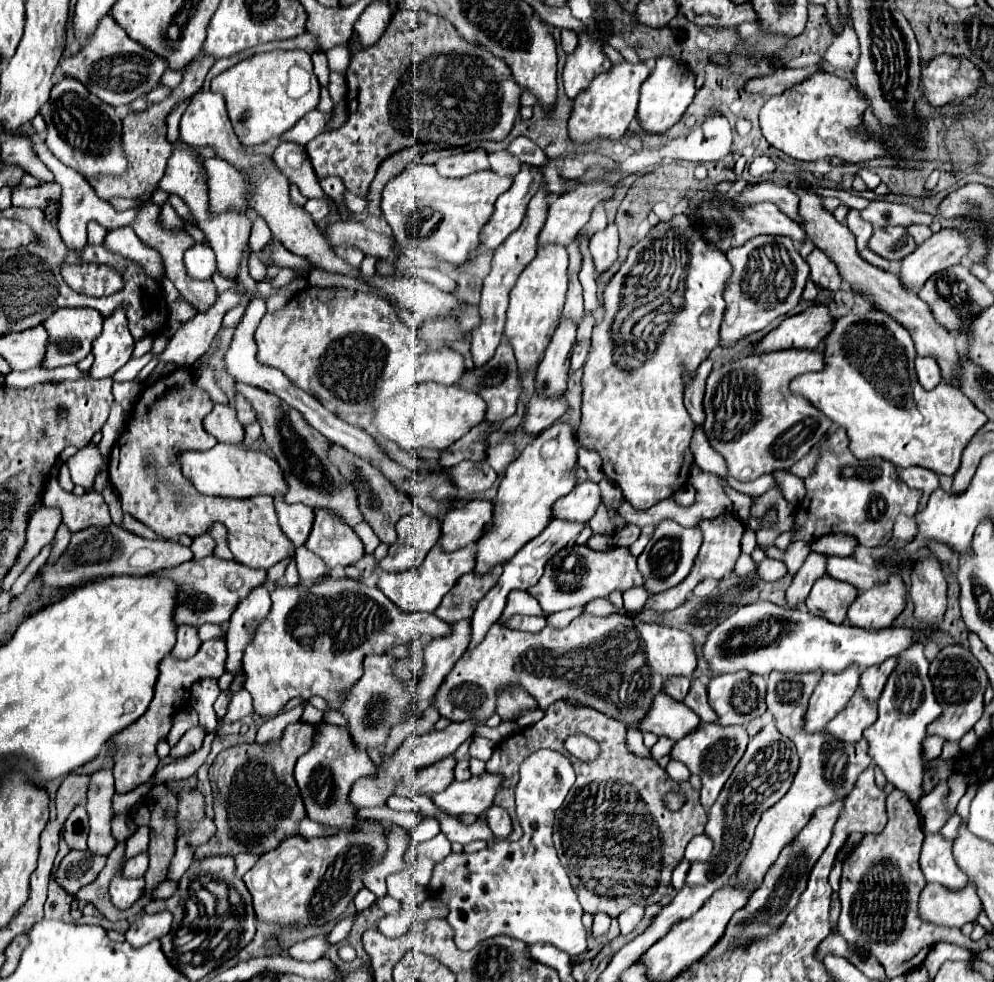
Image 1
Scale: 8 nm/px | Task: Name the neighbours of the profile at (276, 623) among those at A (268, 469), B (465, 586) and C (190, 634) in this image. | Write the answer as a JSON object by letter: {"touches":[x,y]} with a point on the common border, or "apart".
{"A":"apart","B":{"touches":[442,619]},"C":"apart"}

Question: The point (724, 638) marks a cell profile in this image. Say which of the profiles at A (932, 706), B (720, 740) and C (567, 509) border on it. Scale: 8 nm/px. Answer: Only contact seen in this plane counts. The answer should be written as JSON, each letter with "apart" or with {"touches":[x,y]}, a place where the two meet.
{"A":{"touches":[909,647]},"B":"apart","C":"apart"}

